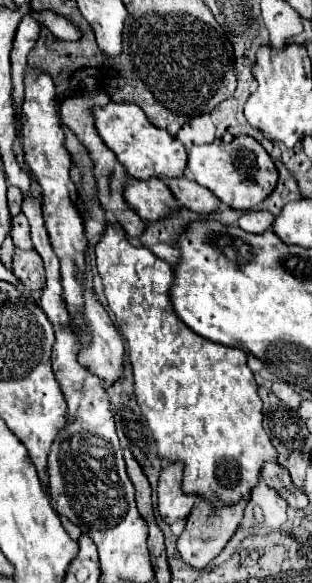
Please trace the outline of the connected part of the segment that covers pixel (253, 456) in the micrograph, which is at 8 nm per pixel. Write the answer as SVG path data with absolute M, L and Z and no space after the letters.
M107 225L103 239L95 247L95 255L105 285L107 305L115 313L115 325L129 345L135 397L153 433L157 455L171 463L183 463L183 491L203 497L215 509L237 505L241 499L249 501L253 487L261 481L263 463L275 461L277 451L263 429L263 401L259 399L253 373L247 367L247 353L217 345L193 333L175 315L169 303L169 287L173 283L173 269L169 263L155 257L147 247L129 243L119 225Z

